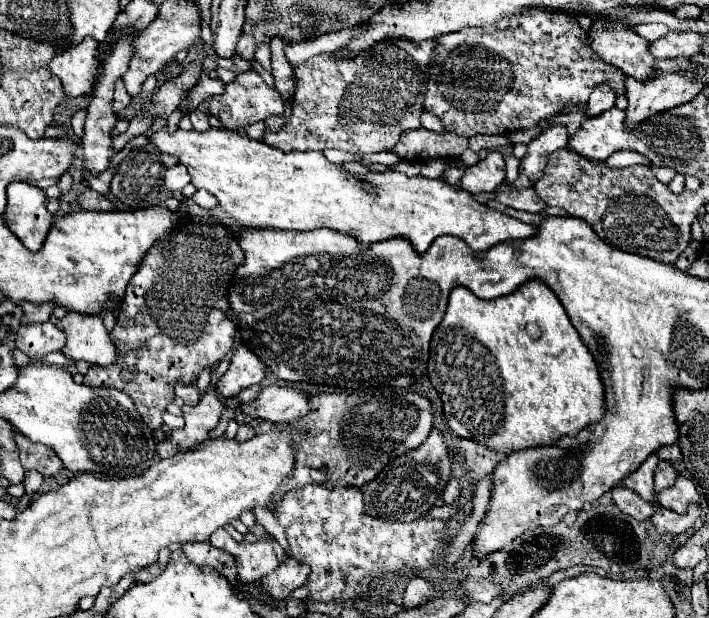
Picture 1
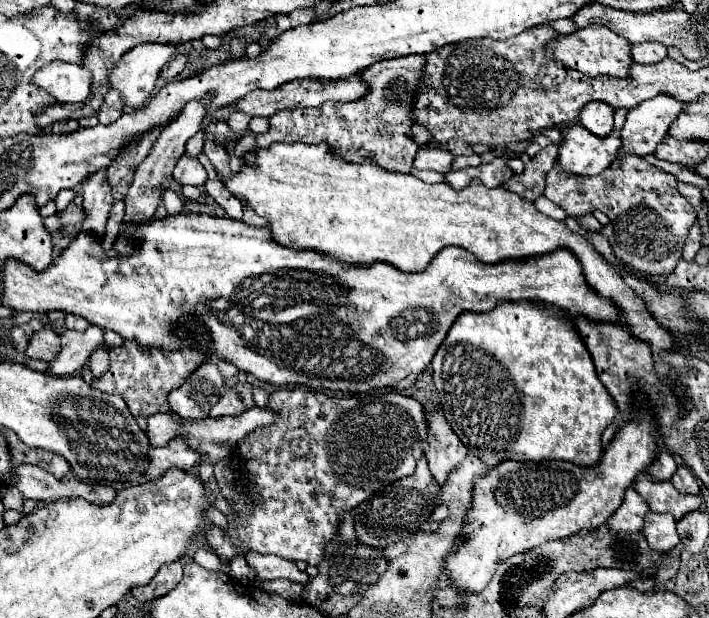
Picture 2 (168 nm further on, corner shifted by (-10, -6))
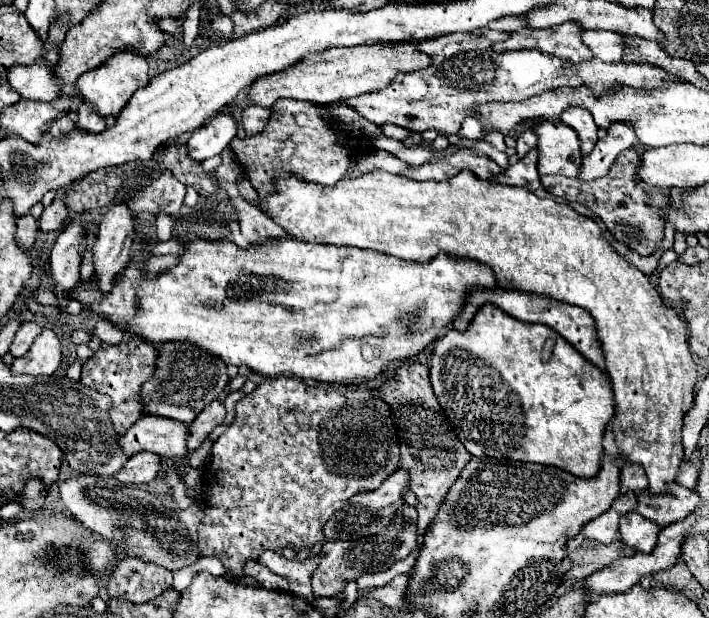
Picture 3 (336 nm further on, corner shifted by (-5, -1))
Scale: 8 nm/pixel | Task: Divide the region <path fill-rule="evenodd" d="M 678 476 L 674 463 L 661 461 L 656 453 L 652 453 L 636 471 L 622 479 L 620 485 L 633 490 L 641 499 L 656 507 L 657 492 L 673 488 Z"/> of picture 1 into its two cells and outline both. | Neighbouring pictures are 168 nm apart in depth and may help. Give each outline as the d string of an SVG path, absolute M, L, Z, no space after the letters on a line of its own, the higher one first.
M652 453L636 471L627 475L620 482L620 485L633 490L636 495L654 507L658 506L657 492L654 488L654 471L659 461L656 453Z
M659 461L654 471L654 488L656 492L667 488L673 488L676 484L679 473L675 469L674 463L670 461Z

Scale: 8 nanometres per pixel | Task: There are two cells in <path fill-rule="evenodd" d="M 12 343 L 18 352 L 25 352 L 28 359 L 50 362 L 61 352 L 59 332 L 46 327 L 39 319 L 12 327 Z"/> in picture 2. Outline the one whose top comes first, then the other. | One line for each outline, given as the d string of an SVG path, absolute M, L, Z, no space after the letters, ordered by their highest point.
M31 319L29 323L25 323L24 325L15 324L15 326L12 327L10 337L16 350L18 352L24 352L27 348L29 338L32 337L32 333L40 331L45 327L45 323L42 323L39 319Z
M47 326L40 331L32 333L24 352L27 354L28 359L40 359L45 362L55 360L56 356L61 352L59 332Z

